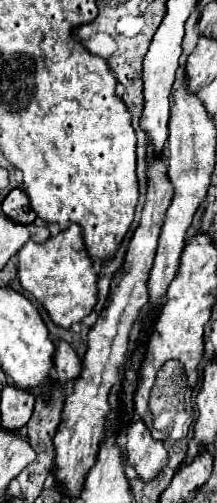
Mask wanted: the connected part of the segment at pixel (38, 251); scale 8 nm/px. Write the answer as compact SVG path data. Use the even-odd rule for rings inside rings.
M76 224L42 244L32 240L26 242L26 246L18 252L18 278L22 288L40 300L54 324L62 328L82 322L82 318L86 318L98 302L98 274L92 268L92 258L86 250L82 230Z

